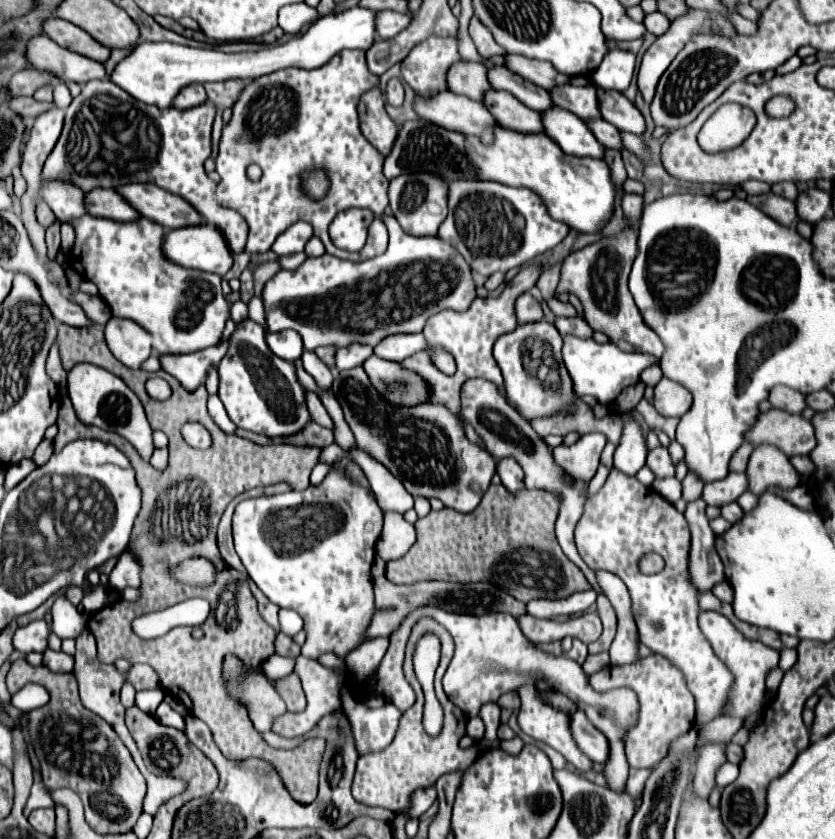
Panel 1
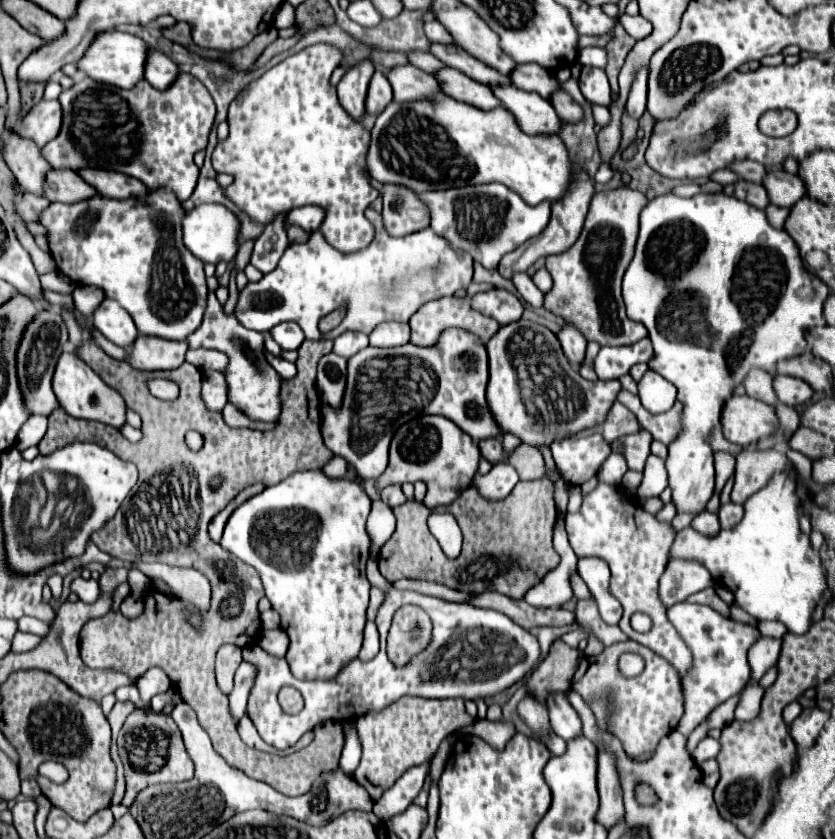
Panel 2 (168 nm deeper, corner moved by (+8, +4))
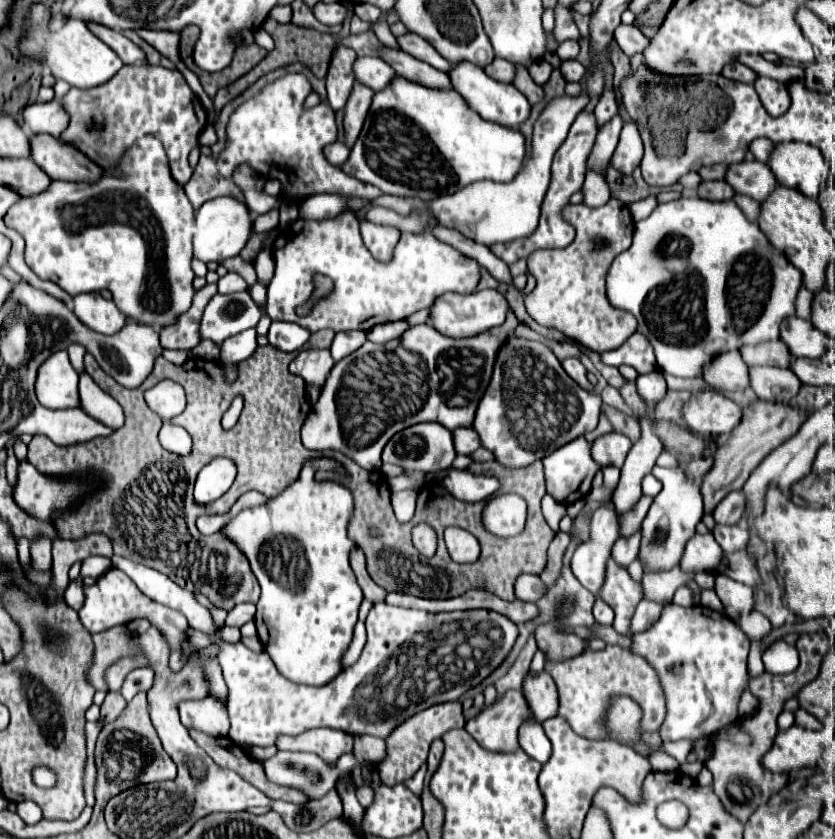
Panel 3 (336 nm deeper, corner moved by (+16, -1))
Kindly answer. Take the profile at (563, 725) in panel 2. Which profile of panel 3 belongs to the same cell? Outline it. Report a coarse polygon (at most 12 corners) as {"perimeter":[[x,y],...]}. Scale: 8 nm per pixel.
{"perimeter":[[546,671],[526,675],[524,697],[538,723],[558,715],[558,689]]}

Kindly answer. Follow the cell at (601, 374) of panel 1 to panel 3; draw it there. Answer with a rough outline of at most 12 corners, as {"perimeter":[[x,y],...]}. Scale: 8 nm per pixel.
{"perimeter":[[638,331],[618,349],[602,353],[610,367],[638,373],[656,367],[652,345]]}

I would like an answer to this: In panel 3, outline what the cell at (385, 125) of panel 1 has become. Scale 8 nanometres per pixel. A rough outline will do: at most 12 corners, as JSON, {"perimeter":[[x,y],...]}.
{"perimeter":[[340,45],[326,75],[328,103],[344,109],[356,53]]}

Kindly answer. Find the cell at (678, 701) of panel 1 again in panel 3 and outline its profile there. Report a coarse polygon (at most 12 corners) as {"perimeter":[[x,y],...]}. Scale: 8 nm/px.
{"perimeter":[[618,645],[544,669],[560,709],[586,739],[610,739],[608,707],[626,695],[640,733],[666,701],[656,669]]}

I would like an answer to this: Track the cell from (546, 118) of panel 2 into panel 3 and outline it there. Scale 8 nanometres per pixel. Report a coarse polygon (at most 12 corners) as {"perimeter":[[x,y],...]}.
{"perimeter":[[456,65],[454,91],[486,121],[518,129],[532,111],[514,87]]}

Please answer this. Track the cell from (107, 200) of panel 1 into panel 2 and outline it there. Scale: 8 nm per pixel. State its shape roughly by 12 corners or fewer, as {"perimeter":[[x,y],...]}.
{"perimeter":[[52,168],[44,198],[72,204],[96,190],[74,170]]}

